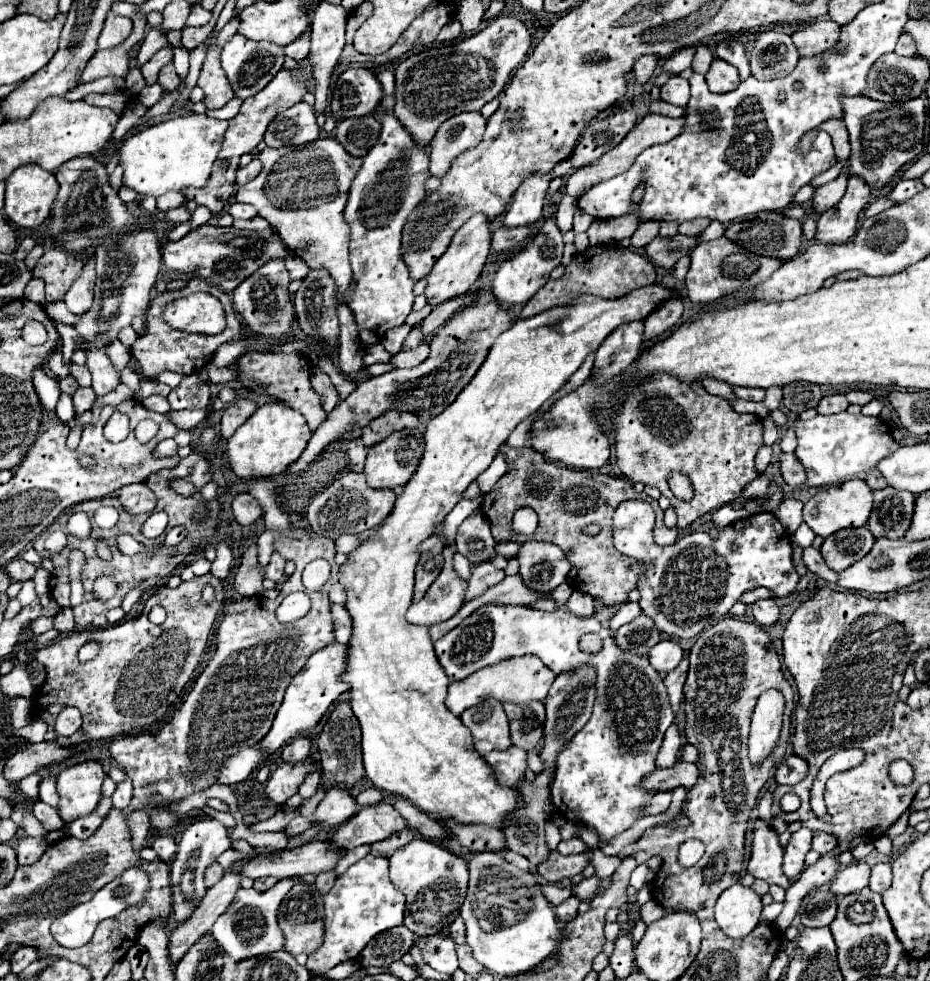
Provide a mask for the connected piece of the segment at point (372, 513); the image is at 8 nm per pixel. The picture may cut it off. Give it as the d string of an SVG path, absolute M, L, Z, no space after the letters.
M346 472L342 478L334 480L326 490L322 490L306 508L306 518L312 530L318 536L326 536L336 540L340 534L360 534L368 528L374 528L384 522L384 518L394 508L394 492L392 490L372 490L366 484L364 474Z

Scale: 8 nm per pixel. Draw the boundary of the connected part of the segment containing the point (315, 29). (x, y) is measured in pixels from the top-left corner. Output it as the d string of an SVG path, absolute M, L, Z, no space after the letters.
M318 2L318 8L314 12L312 20L312 46L310 46L310 64L312 64L312 76L316 86L314 111L316 116L325 111L328 104L328 84L332 76L332 68L338 64L340 52L344 48L344 28L346 28L348 12L342 6L332 6L328 2Z

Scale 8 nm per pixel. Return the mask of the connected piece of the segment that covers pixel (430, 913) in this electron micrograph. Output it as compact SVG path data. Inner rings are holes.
M414 838L390 858L390 880L406 894L404 924L416 936L432 936L446 930L458 916L468 888L468 864L432 840Z

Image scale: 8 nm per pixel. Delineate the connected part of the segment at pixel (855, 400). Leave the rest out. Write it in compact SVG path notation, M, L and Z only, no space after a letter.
M854 390L854 392L848 392L848 394L846 394L846 398L848 398L848 402L850 402L850 404L860 404L860 406L864 406L864 404L868 404L874 396L872 396L870 392Z

